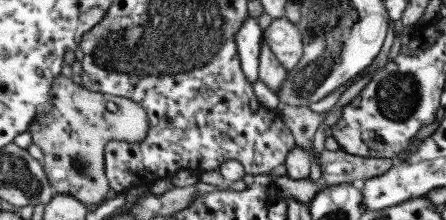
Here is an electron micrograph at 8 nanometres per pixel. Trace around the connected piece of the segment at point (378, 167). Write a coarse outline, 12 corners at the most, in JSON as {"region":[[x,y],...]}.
{"region":[[322,151],[318,164],[327,187],[388,172],[390,158]]}

